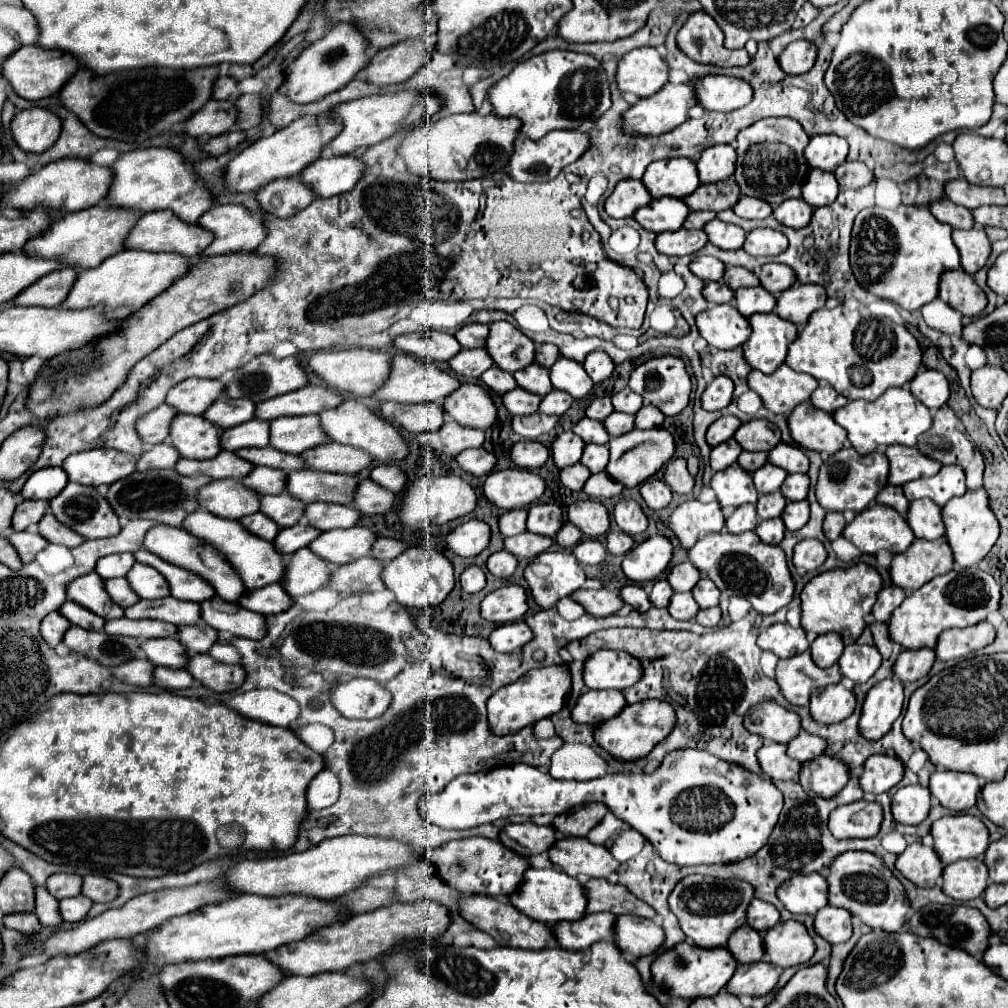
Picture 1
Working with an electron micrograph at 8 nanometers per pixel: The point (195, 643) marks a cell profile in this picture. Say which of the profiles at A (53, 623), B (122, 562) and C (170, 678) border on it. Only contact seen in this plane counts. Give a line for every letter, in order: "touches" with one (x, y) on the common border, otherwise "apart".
A: apart
B: apart
C: apart

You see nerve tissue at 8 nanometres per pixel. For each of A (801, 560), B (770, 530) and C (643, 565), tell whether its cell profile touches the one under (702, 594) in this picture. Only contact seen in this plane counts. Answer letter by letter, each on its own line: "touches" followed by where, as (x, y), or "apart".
A: apart
B: apart
C: apart

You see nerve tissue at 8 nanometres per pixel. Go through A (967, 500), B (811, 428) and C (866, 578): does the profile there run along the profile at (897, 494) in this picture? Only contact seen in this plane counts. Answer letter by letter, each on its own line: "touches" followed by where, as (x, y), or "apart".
A: apart
B: apart
C: apart

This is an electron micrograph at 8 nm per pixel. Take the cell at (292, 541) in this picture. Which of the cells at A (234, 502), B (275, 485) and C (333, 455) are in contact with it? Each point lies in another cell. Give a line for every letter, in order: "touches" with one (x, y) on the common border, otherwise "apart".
A: apart
B: apart
C: apart

